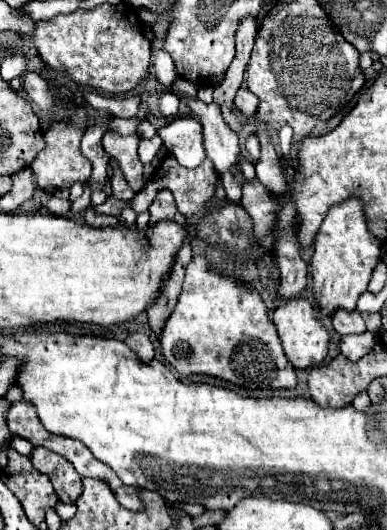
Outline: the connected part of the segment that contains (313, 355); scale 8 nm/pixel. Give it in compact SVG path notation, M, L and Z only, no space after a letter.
M295 297L295 299L287 299L283 301L273 315L273 323L277 327L277 333L281 337L285 355L289 357L289 361L299 367L313 367L319 365L325 357L327 357L327 345L329 345L329 331L323 325L323 321L319 319L319 311L317 307L305 299L305 297Z

